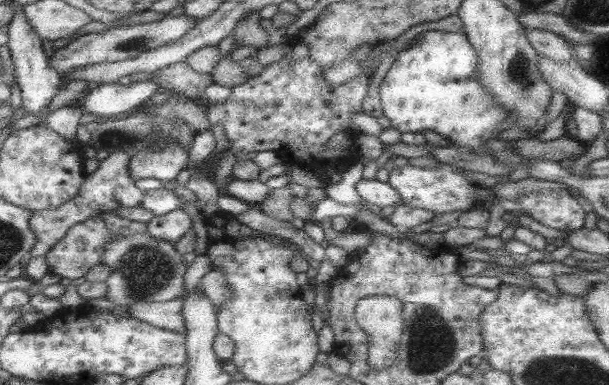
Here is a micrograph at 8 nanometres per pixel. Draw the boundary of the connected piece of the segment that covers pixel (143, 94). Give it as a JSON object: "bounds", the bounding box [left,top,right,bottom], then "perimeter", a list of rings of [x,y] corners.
{"bounds":[75,78,160,117],"perimeter":[[[152,78],[126,85],[104,83],[87,90],[75,106],[81,113],[92,113],[100,117],[123,117],[141,108],[156,91],[160,91],[160,88]]]}

